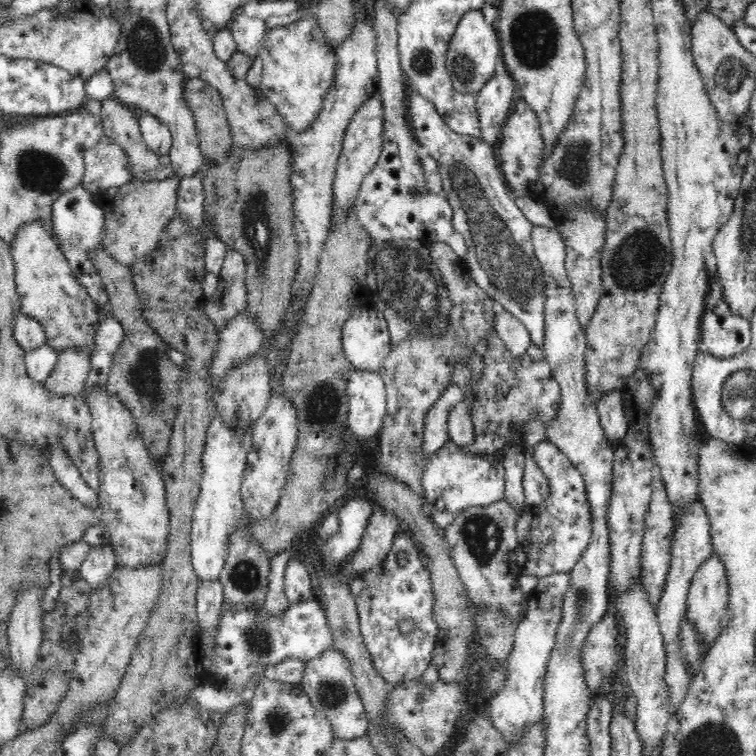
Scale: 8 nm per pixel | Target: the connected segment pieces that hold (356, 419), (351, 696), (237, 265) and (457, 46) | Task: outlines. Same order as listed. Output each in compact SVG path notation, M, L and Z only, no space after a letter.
M352 368L348 376L348 428L359 440L379 435L387 412L387 390L379 372Z
M336 647L326 649L316 658L303 664L304 674L300 677L303 694L306 694L312 706L315 706L324 718L330 721L334 738L353 739L367 734L369 725L365 706L357 693L350 661Z
M227 250L219 274L221 284L205 304L205 313L213 320L218 334L231 318L248 308L245 268L244 255L237 250Z
M481 9L466 11L458 21L448 45L446 67L459 97L468 98L475 103L482 85L494 74L496 61L502 57L497 31L486 22Z

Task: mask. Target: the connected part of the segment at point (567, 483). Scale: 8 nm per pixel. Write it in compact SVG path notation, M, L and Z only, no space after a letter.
M544 440L534 446L532 459L548 479L550 494L542 504L529 508L518 519L516 525L517 548L515 549L515 562L520 567L520 573L534 575L538 578L552 573L570 573L574 565L580 560L582 553L588 548L590 540L592 540L593 524L584 479L582 479L580 472L572 465L566 455L548 440Z

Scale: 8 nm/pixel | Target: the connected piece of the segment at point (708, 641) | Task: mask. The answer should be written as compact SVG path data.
M716 551L695 570L694 576L691 578L690 588L687 596L687 614L686 616L694 627L700 633L700 643L704 647L704 656L707 650L713 645L713 642L718 638L722 627L726 622L726 613L729 605L729 586L726 576L726 567L720 559L720 555Z

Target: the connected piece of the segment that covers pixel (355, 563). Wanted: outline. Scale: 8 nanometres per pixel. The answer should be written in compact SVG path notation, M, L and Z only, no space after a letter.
M374 509L360 546L353 552L352 566L358 571L373 569L386 560L393 540L404 531L401 520L391 512Z

